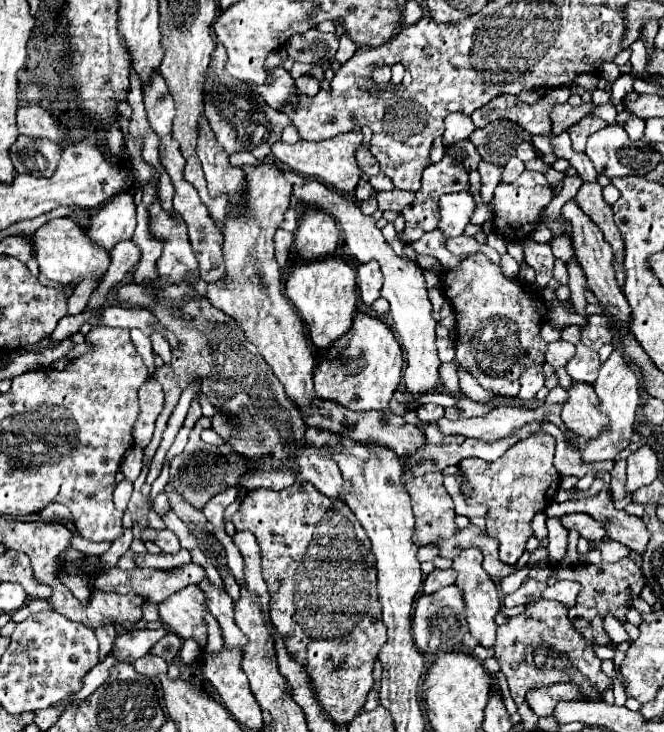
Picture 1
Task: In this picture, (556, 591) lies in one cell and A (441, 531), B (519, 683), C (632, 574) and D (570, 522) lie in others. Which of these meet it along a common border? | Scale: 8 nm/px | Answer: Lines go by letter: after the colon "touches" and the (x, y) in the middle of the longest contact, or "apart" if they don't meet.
A: apart
B: touches (556, 602)
C: touches (578, 591)
D: apart

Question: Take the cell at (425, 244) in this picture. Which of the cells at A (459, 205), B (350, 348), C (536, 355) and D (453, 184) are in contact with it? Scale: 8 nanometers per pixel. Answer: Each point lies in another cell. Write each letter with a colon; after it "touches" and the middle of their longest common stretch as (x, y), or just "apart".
A: touches (442, 233)
B: apart
C: touches (453, 266)
D: touches (423, 234)

